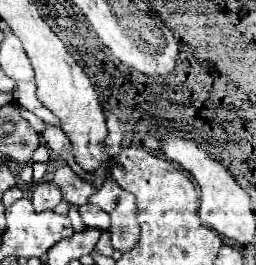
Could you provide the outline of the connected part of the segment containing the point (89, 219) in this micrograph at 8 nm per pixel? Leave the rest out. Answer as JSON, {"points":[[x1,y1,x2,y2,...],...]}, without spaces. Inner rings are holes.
{"points":[[83,204,79,206,79,214,83,218,83,224,89,228,99,228,99,230,107,230,111,224,111,218,107,216,107,212,103,212,101,208,95,208,93,204]]}

